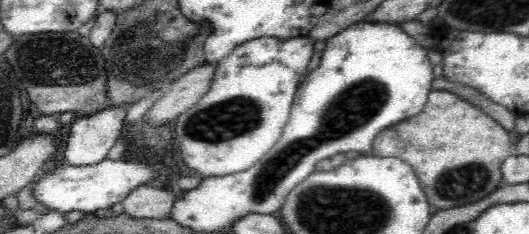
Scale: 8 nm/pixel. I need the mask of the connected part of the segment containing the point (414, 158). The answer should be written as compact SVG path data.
M431 91L429 103L421 115L397 123L377 135L373 141L373 155L381 159L399 157L409 163L429 199L429 205L449 209L475 203L505 183L499 169L501 163L513 155L511 147L509 131L497 125L491 117L453 93Z

